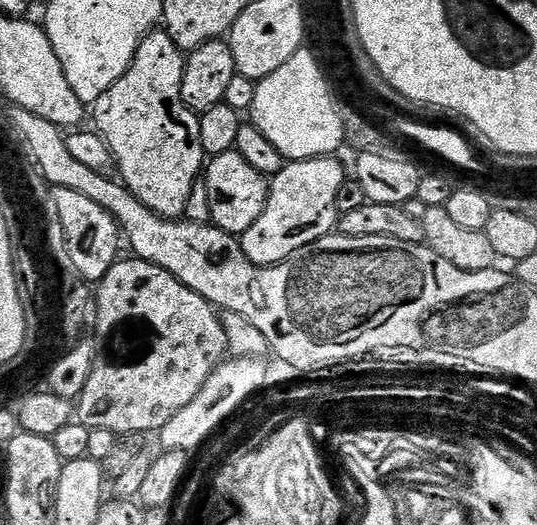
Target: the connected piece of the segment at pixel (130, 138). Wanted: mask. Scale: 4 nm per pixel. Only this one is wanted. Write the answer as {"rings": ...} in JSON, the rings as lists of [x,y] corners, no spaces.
{"rings":[[[154,29],[145,36],[129,69],[93,104],[94,130],[109,145],[114,166],[119,167],[118,178],[128,187],[131,196],[162,219],[178,220],[186,213],[189,195],[194,183],[205,171],[205,156],[201,149],[199,116],[193,114],[181,101],[181,77],[185,52],[169,37],[166,29]]]}

